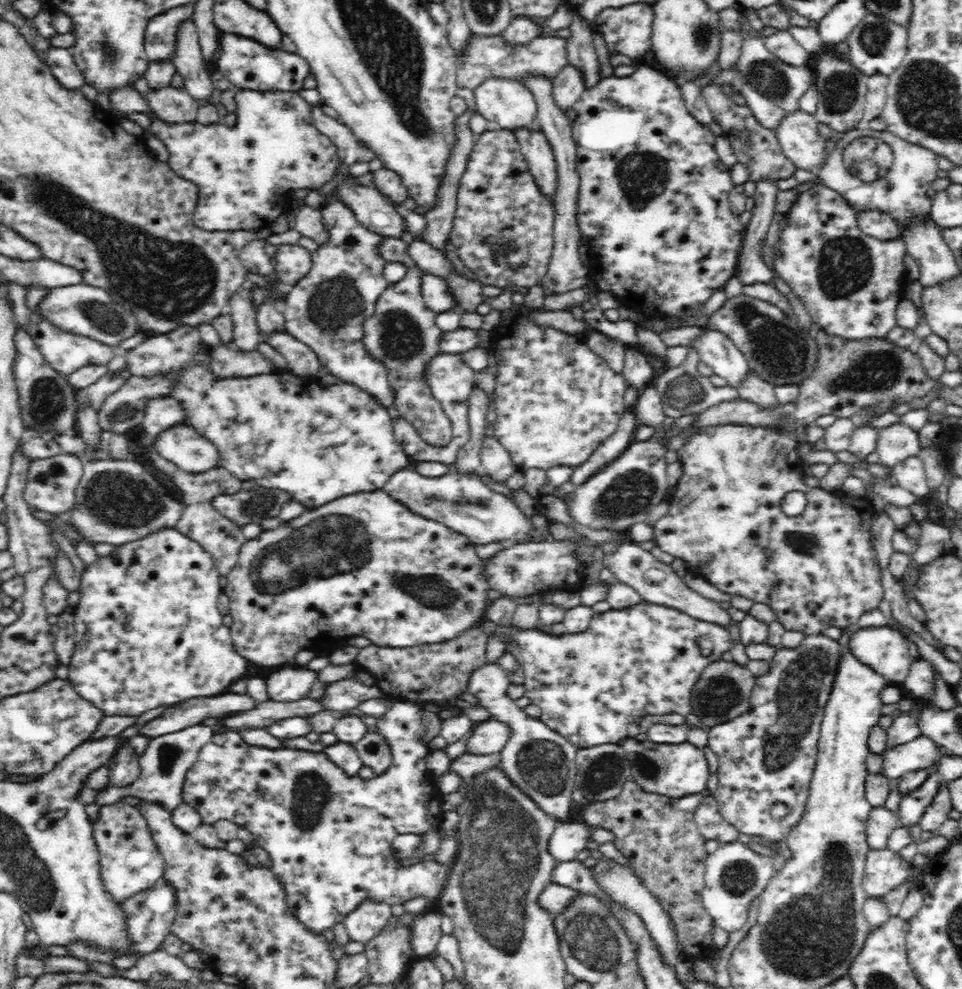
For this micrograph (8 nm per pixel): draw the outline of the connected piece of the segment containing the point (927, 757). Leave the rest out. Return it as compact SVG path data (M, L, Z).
M927 736L886 749L880 774L888 780L898 780L907 772L931 768L941 757L940 747Z

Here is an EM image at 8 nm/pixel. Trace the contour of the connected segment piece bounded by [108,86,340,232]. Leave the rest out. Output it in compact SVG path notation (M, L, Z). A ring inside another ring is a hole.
M131 86L114 88L109 92L112 102L112 116L121 120L130 113L142 113L150 119L147 128L154 137L164 143L170 153L167 163L169 167L182 178L194 183L197 187L196 208L191 216L192 222L198 228L214 231L235 231L256 228L256 220L274 220L282 213L280 196L288 190L298 188L319 189L332 179L339 167L338 148L330 137L316 129L312 122L311 105L302 99L301 94L287 91L256 91L241 90L236 94L236 124L222 126L222 124L198 124L198 122L184 122L184 124L167 124L151 110L143 95Z

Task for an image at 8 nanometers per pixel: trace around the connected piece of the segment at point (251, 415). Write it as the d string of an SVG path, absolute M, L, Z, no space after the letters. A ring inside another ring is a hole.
M182 325L176 330L148 335L126 352L127 370L134 376L153 377L166 373L180 373L180 387L173 389L170 396L182 402L186 421L190 427L208 437L220 453L217 466L222 467L241 481L255 480L257 486L282 489L293 500L311 509L326 504L336 497L382 489L397 470L407 467L409 458L402 445L396 441L392 429L392 417L373 398L350 383L337 382L322 386L310 384L304 378L290 372L272 371L249 377L236 378L236 382L215 383L218 379L210 370L210 361L200 353L200 333L197 327Z

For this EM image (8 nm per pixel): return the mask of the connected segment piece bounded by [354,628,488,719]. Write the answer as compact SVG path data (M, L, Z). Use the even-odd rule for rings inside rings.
M474 628L460 637L441 643L402 648L370 644L360 649L354 664L373 675L382 695L396 700L422 700L433 706L443 719L463 709L461 693L467 690L472 671L488 663L486 641L483 630Z

